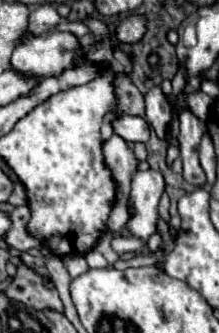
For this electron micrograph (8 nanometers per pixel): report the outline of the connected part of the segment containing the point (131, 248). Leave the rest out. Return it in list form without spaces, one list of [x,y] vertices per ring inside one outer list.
[[[124,237],[124,241],[112,241],[111,247],[118,254],[125,252],[137,252],[143,254],[147,248],[147,244],[141,239]]]

